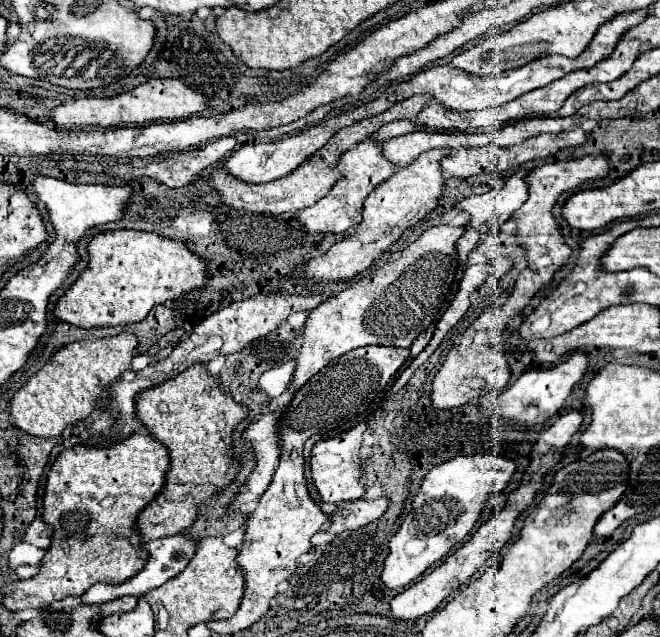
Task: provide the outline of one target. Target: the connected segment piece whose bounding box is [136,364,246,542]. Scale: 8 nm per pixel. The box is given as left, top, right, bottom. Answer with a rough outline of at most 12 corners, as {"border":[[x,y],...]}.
{"border":[[196,364],[136,396],[168,448],[142,542],[180,534],[228,486],[246,408]]}

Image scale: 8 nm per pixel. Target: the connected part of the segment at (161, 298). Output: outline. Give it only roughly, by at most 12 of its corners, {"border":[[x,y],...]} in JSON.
{"border":[[100,232],[54,316],[78,328],[140,322],[204,286],[176,240]]}

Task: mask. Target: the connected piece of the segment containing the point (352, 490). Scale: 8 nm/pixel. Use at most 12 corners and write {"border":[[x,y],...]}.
{"border":[[366,424],[318,440],[312,482],[324,502],[354,502]]}

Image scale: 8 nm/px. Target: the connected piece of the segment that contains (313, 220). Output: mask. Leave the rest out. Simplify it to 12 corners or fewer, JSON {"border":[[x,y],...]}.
{"border":[[380,142],[344,152],[340,178],[300,210],[306,232],[344,234],[364,198],[392,174]]}

